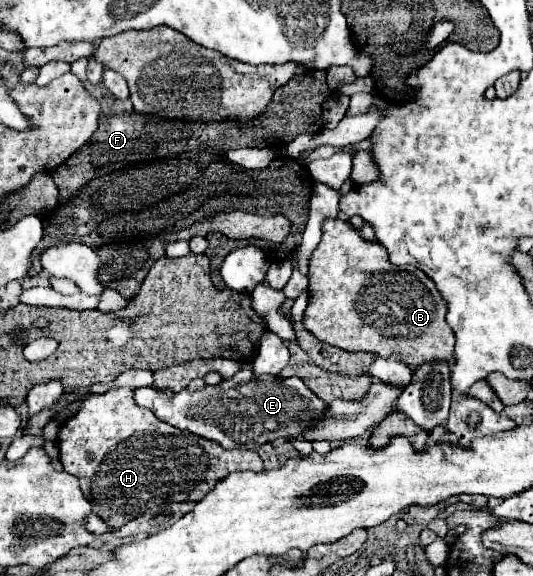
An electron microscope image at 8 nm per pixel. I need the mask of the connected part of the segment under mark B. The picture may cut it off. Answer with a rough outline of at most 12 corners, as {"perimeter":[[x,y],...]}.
{"perimeter":[[330,218],[304,328],[346,352],[452,362],[434,282]]}

